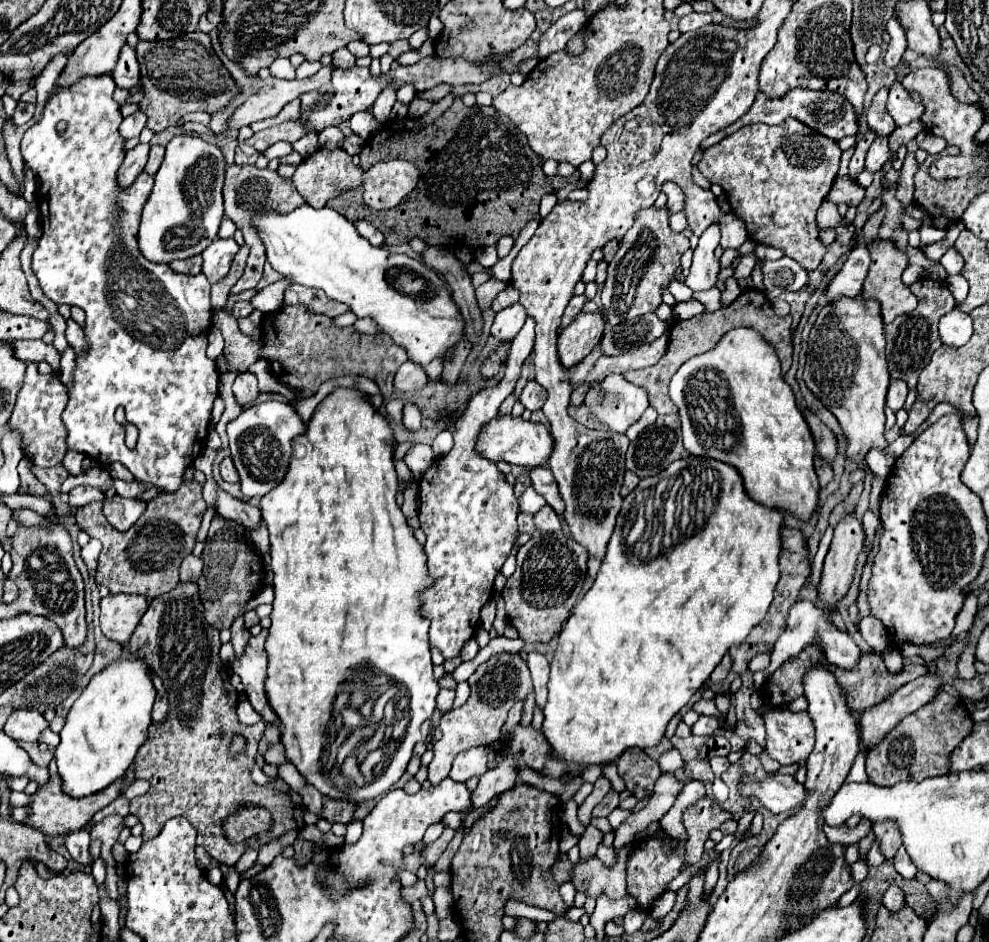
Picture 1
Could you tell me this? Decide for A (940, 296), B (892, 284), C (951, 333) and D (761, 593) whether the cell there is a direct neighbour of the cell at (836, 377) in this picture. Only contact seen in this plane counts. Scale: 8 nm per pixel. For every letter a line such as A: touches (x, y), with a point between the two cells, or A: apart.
A: touches (885, 352)
B: touches (878, 304)
C: apart
D: apart

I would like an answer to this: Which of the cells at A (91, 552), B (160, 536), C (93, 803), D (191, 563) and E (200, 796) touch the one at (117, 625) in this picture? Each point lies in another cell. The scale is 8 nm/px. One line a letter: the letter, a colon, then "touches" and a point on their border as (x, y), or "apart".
A: apart
B: touches (131, 594)
C: apart
D: apart
E: touches (139, 622)

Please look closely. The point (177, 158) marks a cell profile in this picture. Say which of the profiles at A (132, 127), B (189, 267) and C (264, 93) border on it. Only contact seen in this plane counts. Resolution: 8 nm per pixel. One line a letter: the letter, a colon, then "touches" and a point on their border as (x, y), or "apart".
A: apart
B: touches (184, 258)
C: apart

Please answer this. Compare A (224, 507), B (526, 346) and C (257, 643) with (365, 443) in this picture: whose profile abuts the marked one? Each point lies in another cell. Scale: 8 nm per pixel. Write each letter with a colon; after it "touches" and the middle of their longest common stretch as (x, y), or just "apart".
A: touches (259, 512)
B: touches (423, 597)
C: touches (265, 678)

